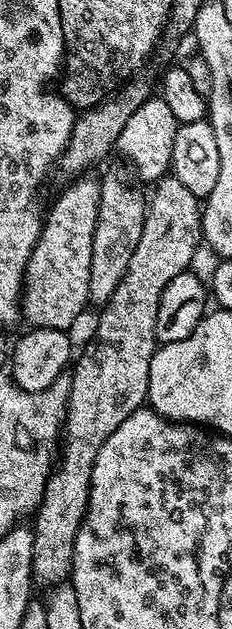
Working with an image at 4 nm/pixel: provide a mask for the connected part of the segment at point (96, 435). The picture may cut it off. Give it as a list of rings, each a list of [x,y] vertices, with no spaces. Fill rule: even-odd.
[[[171,173],[157,179],[151,191],[144,213],[142,237],[138,237],[128,271],[122,281],[118,281],[118,289],[114,289],[110,301],[103,304],[101,311],[104,312],[96,323],[96,339],[90,340],[84,352],[75,356],[70,371],[72,385],[62,428],[62,450],[58,465],[53,466],[52,474],[48,476],[40,506],[34,512],[32,577],[44,589],[63,584],[71,576],[74,541],[90,501],[92,470],[98,449],[106,445],[106,437],[110,437],[130,413],[145,406],[150,385],[150,361],[158,346],[158,301],[162,301],[166,285],[170,285],[178,273],[193,266],[192,258],[202,247],[202,203],[198,196],[190,193],[190,189]]]

